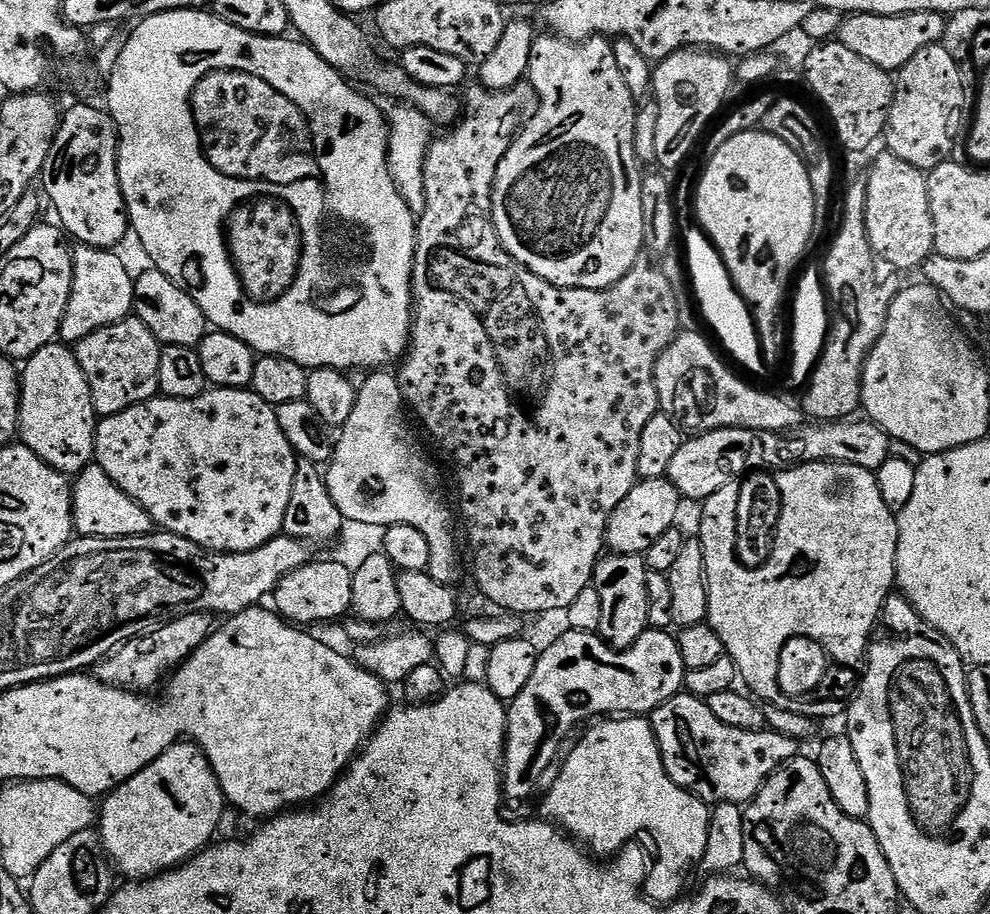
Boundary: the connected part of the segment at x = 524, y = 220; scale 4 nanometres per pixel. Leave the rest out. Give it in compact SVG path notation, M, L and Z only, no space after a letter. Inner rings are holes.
M547 34L537 35L530 50L530 66L527 83L534 86L537 105L534 115L528 117L523 128L516 133L510 150L500 160L496 171L496 181L492 187L492 224L496 228L502 246L522 266L526 266L538 278L550 282L559 288L581 288L582 290L602 290L614 286L634 266L634 262L642 259L646 241L644 239L644 219L642 218L642 165L636 159L634 150L634 134L636 133L637 101L633 100L630 90L626 90L626 82L622 78L622 70L618 70L618 62L614 62L613 41L602 36L590 36L587 40L566 40L562 36Z

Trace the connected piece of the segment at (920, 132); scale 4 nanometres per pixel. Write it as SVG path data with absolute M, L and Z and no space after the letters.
M943 43L926 46L926 50L918 50L918 54L914 54L914 58L910 58L910 62L900 69L894 80L896 93L892 95L892 104L888 107L888 125L884 127L882 137L883 143L888 143L887 151L891 155L902 158L902 162L910 162L910 166L925 174L953 159L952 151L964 124L964 103L968 100L960 64L944 47Z

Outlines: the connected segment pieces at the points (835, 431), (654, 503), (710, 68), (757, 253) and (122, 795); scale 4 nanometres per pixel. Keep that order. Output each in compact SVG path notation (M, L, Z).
M845 418L835 422L808 422L803 426L783 433L780 444L780 456L788 462L807 462L813 464L819 460L853 464L863 468L877 469L882 462L890 459L889 436L867 418Z
M666 478L640 480L630 490L630 494L618 502L618 510L610 514L607 547L613 553L621 552L631 556L648 553L656 539L677 523L676 515L680 512L680 504L682 505L682 497L679 490Z
M691 46L670 54L655 65L651 95L658 110L656 164L661 169L676 168L691 154L704 127L706 132L717 119L716 111L723 106L732 88L732 80L734 84L734 64L729 57Z
M763 130L743 132L734 138L730 138L730 142L726 142L711 154L713 155L712 161L705 166L704 177L700 180L700 189L696 192L696 216L700 219L698 224L701 229L711 228L712 235L716 236L716 241L713 243L719 245L720 250L724 252L722 258L726 262L729 274L732 276L733 286L740 292L743 300L756 304L756 312L760 318L760 324L763 324L763 329L767 333L767 337L772 337L772 322L775 320L776 304L782 302L780 292L783 291L784 280L787 279L788 270L792 268L792 264L801 262L803 252L812 240L812 231L816 228L818 195L816 190L810 186L810 174L806 174L806 166L802 162L802 158L794 150L790 150L790 146L786 146L786 142L774 138L769 132Z
M177 742L161 752L150 766L146 766L134 778L122 782L113 792L103 797L98 808L98 831L100 841L109 860L132 882L140 882L149 876L158 876L185 864L187 860L203 852L217 839L220 819L224 816L226 801L220 789L220 780L216 776L203 748L195 742Z

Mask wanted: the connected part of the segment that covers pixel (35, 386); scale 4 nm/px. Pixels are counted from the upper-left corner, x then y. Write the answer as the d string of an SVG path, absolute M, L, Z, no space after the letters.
M63 342L47 344L26 361L20 378L20 427L19 439L42 462L46 462L54 470L75 478L93 463L96 455L96 425L98 417L94 410L94 402L90 394L90 386L86 382L86 374L82 374L82 366L78 366L75 351Z

